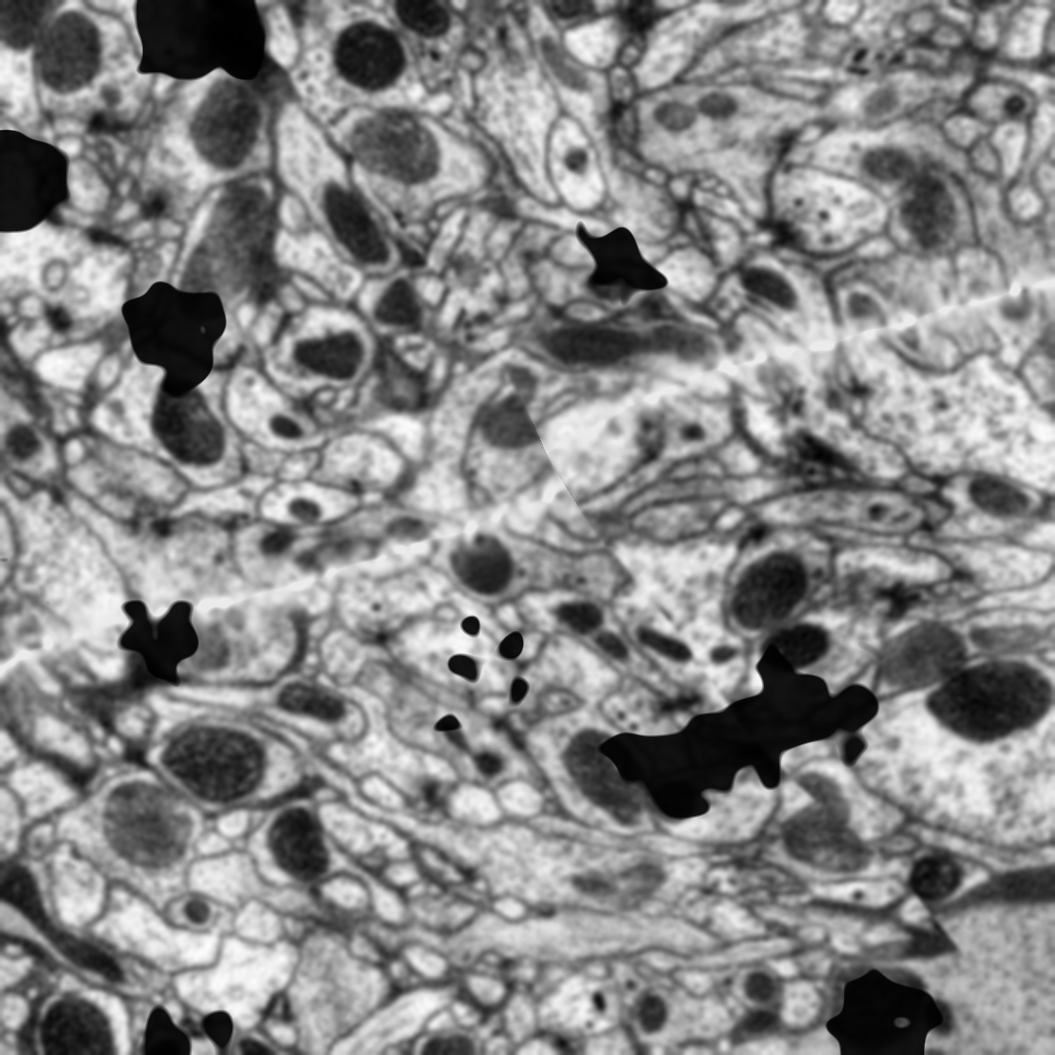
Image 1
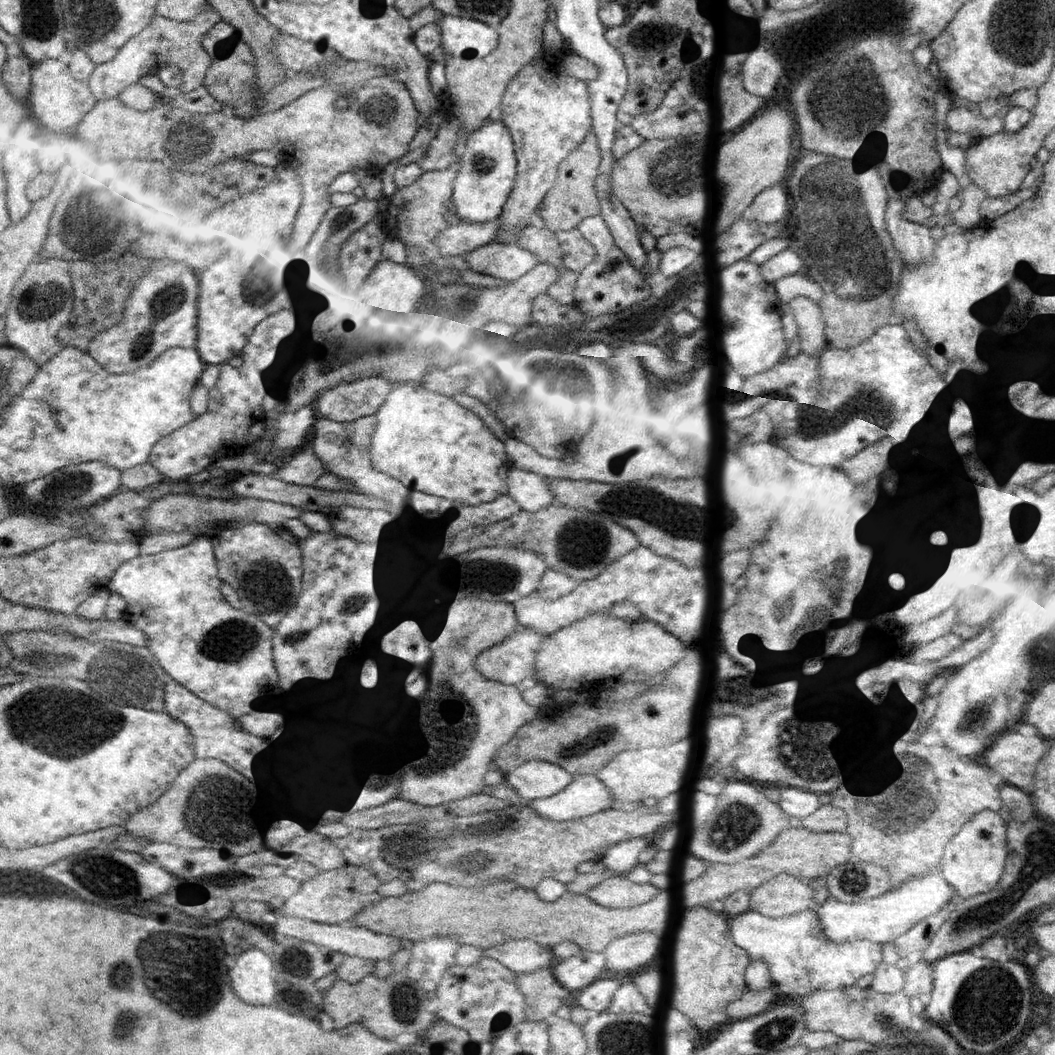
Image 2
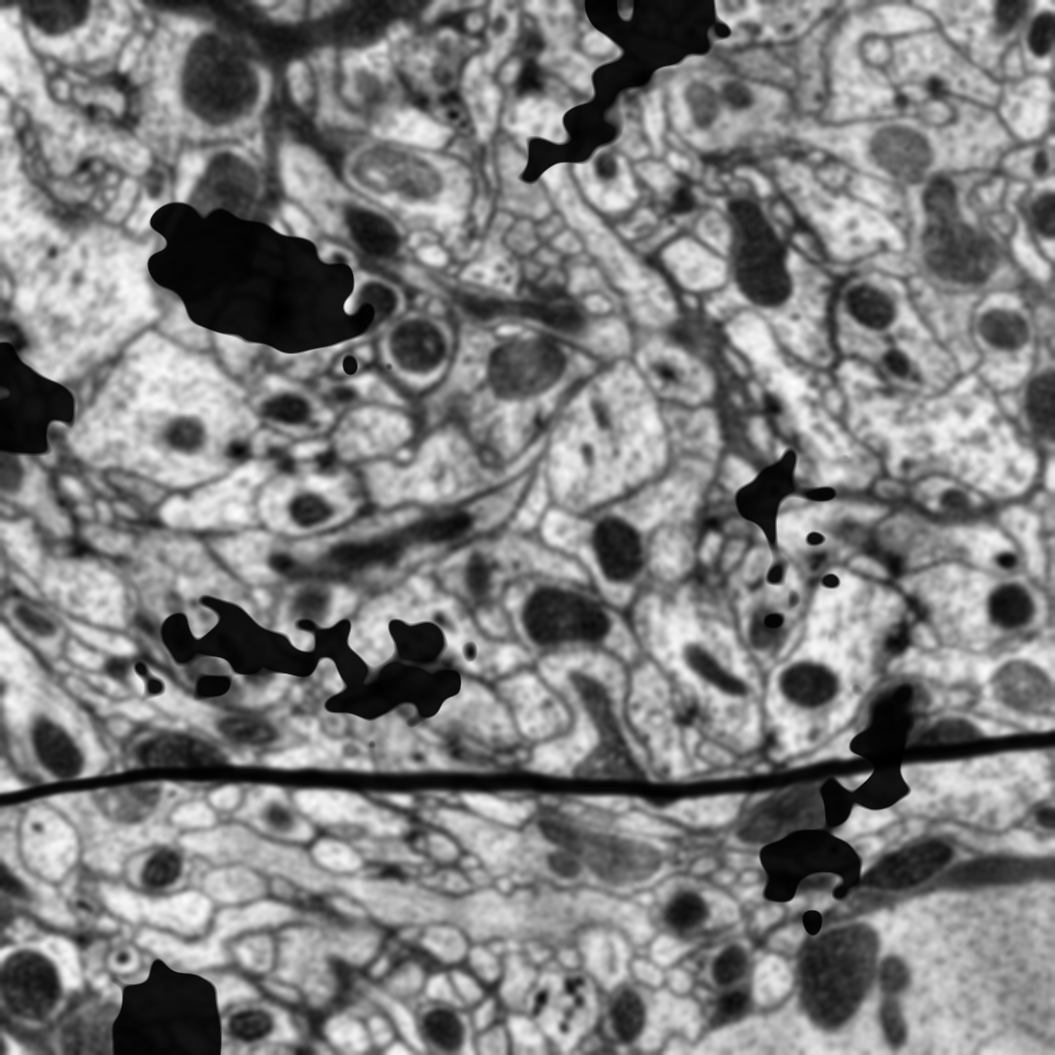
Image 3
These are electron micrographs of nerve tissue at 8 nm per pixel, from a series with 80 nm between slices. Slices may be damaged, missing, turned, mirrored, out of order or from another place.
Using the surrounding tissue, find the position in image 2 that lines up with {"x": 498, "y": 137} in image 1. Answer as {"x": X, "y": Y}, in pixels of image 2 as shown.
{"x": 569, "y": 146}

